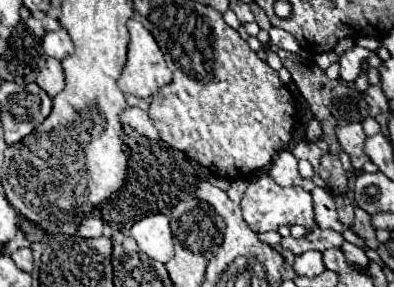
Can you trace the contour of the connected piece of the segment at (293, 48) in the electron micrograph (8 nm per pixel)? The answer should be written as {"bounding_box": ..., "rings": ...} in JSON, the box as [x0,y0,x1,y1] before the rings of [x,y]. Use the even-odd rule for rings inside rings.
{"bounding_box":[269,27,301,53],"rings":[[[271,27],[269,35],[271,35],[271,43],[277,45],[279,49],[285,49],[285,51],[291,51],[291,53],[301,53],[297,39],[289,31],[279,29],[279,27]]]}

